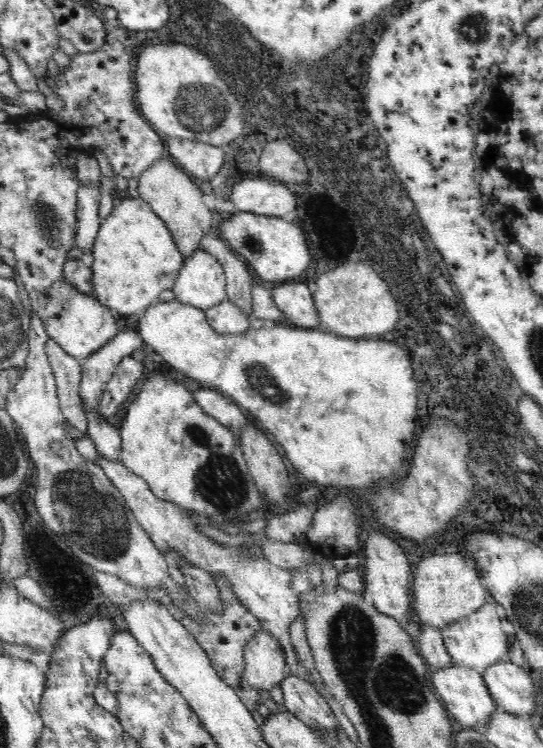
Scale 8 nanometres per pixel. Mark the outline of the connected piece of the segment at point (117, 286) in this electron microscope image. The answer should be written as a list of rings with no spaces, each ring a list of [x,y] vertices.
[[[128,196],[128,198],[122,198],[122,200],[120,200],[120,204],[118,204],[118,206],[114,205],[112,212],[110,212],[110,214],[101,221],[99,231],[97,232],[95,241],[93,242],[92,253],[94,257],[92,268],[94,270],[94,292],[96,298],[100,299],[100,302],[103,305],[110,307],[117,316],[128,316],[134,313],[140,314],[145,308],[160,302],[158,295],[163,290],[170,290],[173,287],[174,281],[178,276],[177,272],[182,268],[185,259],[178,241],[176,241],[175,236],[172,235],[171,228],[168,228],[168,225],[164,220],[162,220],[162,218],[152,210],[152,207],[142,197],[133,198],[130,196]]]

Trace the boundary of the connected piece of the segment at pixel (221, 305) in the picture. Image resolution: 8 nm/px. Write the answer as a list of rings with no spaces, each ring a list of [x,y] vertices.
[[[228,295],[205,310],[208,321],[218,332],[240,332],[250,326],[248,311]]]

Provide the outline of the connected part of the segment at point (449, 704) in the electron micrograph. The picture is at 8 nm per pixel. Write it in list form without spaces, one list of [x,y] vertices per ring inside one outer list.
[[[452,667],[448,670],[439,670],[429,675],[430,684],[444,702],[446,710],[454,716],[464,729],[474,729],[476,726],[484,727],[491,724],[492,718],[499,710],[483,673],[466,667]]]

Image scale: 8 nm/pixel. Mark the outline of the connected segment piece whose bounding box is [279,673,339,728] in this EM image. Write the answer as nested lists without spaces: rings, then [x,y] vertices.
[[[287,673],[279,685],[284,698],[282,708],[293,712],[308,725],[330,728],[339,724],[332,709],[312,687],[310,680],[296,673]]]

